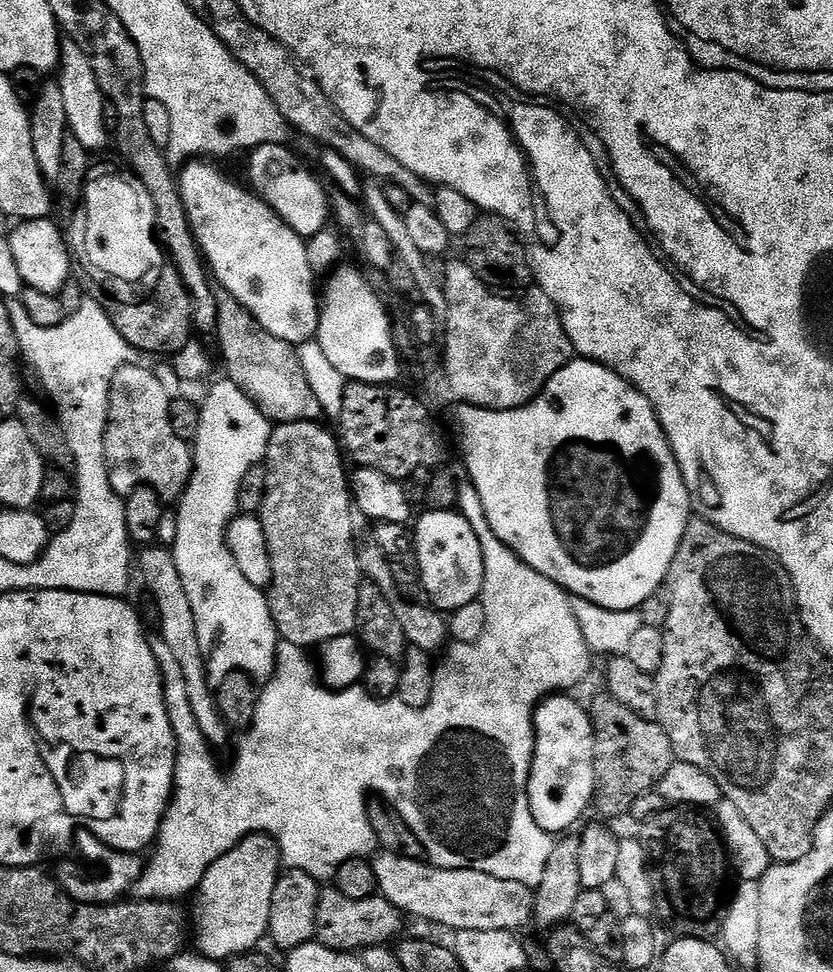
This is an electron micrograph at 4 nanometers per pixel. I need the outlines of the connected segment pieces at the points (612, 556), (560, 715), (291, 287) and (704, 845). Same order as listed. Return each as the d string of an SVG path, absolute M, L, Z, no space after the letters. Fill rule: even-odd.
M574 358L569 364L562 366L558 374L551 376L546 386L526 406L505 412L475 408L473 404L457 403L455 407L452 416L456 419L456 432L460 435L460 452L464 455L467 479L478 490L478 498L482 498L482 510L486 510L490 530L494 530L494 534L502 538L504 545L515 556L538 570L538 574L550 578L550 582L563 588L576 600L585 599L586 602L606 610L631 612L661 591L674 562L674 554L678 554L678 546L682 542L686 526L693 519L694 509L692 496L684 485L680 467L672 452L672 444L666 438L652 404L637 388L633 388L627 380L621 378L617 372L611 372L606 366L596 364L593 360Z
M553 694L545 696L534 709L536 721L536 745L534 746L534 758L532 769L528 779L528 797L530 798L530 810L534 814L534 822L542 826L542 830L553 834L564 834L572 828L584 816L588 804L593 803L595 794L594 772L594 746L595 726L589 709L584 708L576 700L571 700L568 694Z
M192 162L179 173L180 197L192 227L196 244L223 291L229 292L251 316L274 338L282 338L287 344L299 346L307 340L316 340L320 330L320 305L317 277L307 257L305 237L297 234L272 207L261 200L243 183L235 184L223 176L212 162Z
M684 806L661 809L657 816L649 818L646 839L647 851L654 861L650 871L656 899L655 915L661 916L681 937L711 941L721 935L726 911L724 875L729 875L730 864L723 839L713 821L699 816L704 815L699 811Z

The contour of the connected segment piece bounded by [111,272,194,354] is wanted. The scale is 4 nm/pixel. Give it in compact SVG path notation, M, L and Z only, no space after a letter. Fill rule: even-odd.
M168 272L168 280L164 280L164 288L160 288L160 300L156 304L148 304L148 308L140 308L140 304L124 304L117 300L111 304L114 308L124 308L128 316L120 316L124 324L116 329L132 348L141 354L147 352L169 352L175 354L183 350L193 339L192 299L184 283L176 272Z

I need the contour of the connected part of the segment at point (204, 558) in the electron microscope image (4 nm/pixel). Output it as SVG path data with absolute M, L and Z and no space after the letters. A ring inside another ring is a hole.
M221 379L221 384L216 384L208 392L208 397L204 400L204 405L200 408L200 425L196 428L196 444L194 440L194 451L192 453L192 476L188 480L188 484L184 488L184 493L178 501L178 507L175 509L177 514L177 530L174 533L176 545L171 545L170 551L172 557L176 560L178 566L178 574L182 574L182 586L186 586L186 598L190 598L190 610L194 610L194 626L198 626L198 642L202 646L205 657L212 656L228 656L228 660L233 669L245 672L247 676L251 676L257 682L263 682L267 676L272 676L276 672L276 644L278 645L278 633L276 623L272 617L272 611L268 605L268 597L261 589L256 588L250 582L246 582L246 578L242 574L242 570L238 570L238 562L234 562L234 554L232 546L228 543L228 527L232 524L232 520L241 511L240 487L244 484L244 479L248 476L248 471L255 464L263 465L268 455L268 443L272 437L274 427L273 421L260 413L256 403L243 392L233 380Z

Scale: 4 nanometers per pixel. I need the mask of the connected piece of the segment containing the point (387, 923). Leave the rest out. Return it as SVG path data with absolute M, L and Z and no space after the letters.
M328 886L321 891L316 907L315 939L335 952L355 953L357 950L372 948L375 944L387 945L395 941L401 935L400 920L402 913L382 895L361 900L346 898L346 894L339 892L335 886Z

